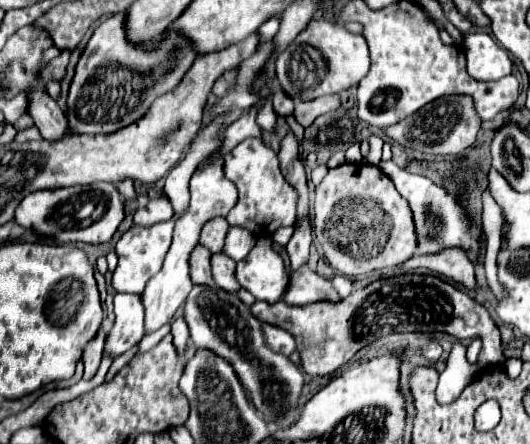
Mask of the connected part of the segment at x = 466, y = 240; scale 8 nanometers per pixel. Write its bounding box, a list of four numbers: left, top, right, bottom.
[380,160,480,260]

